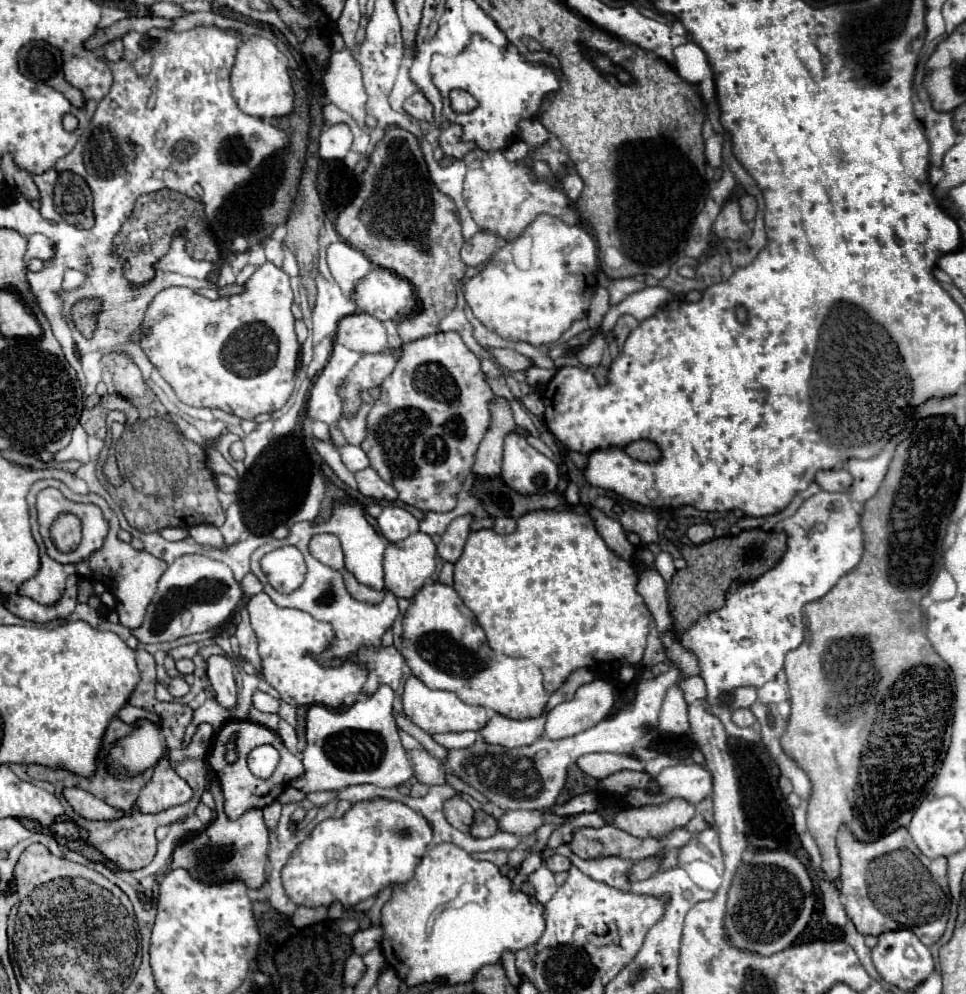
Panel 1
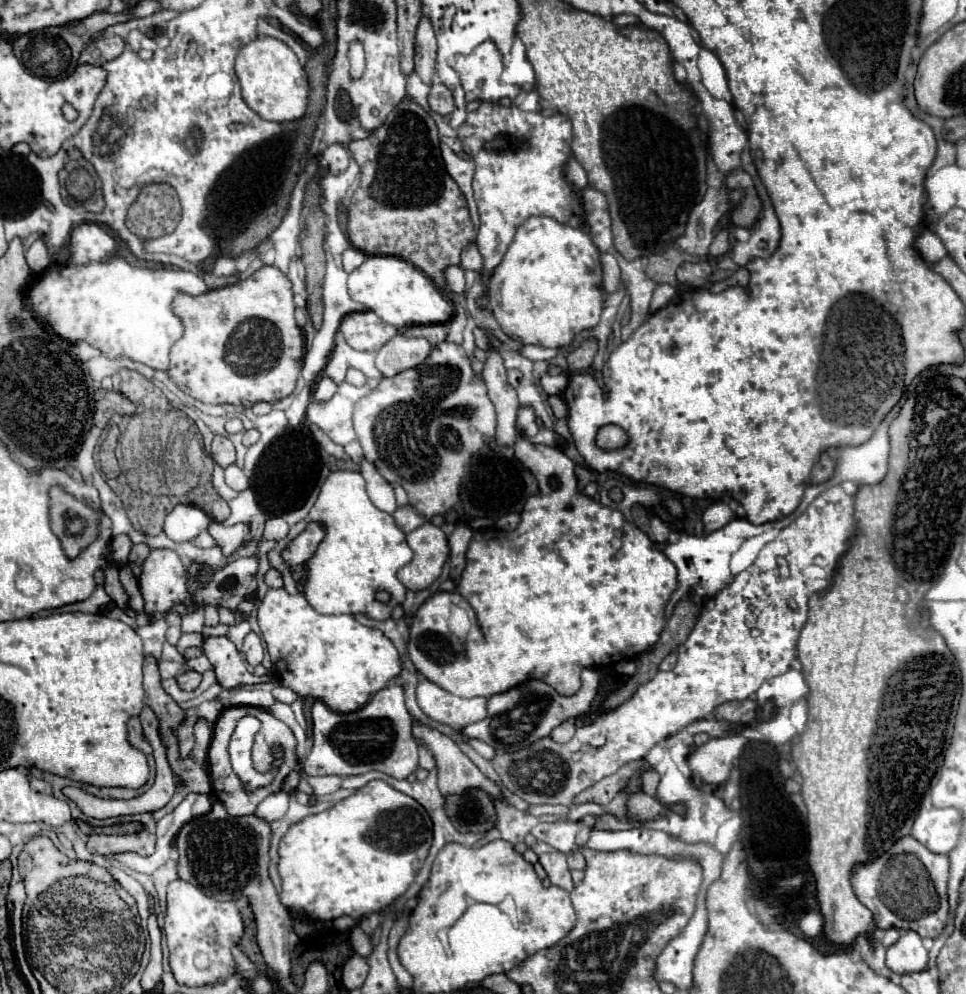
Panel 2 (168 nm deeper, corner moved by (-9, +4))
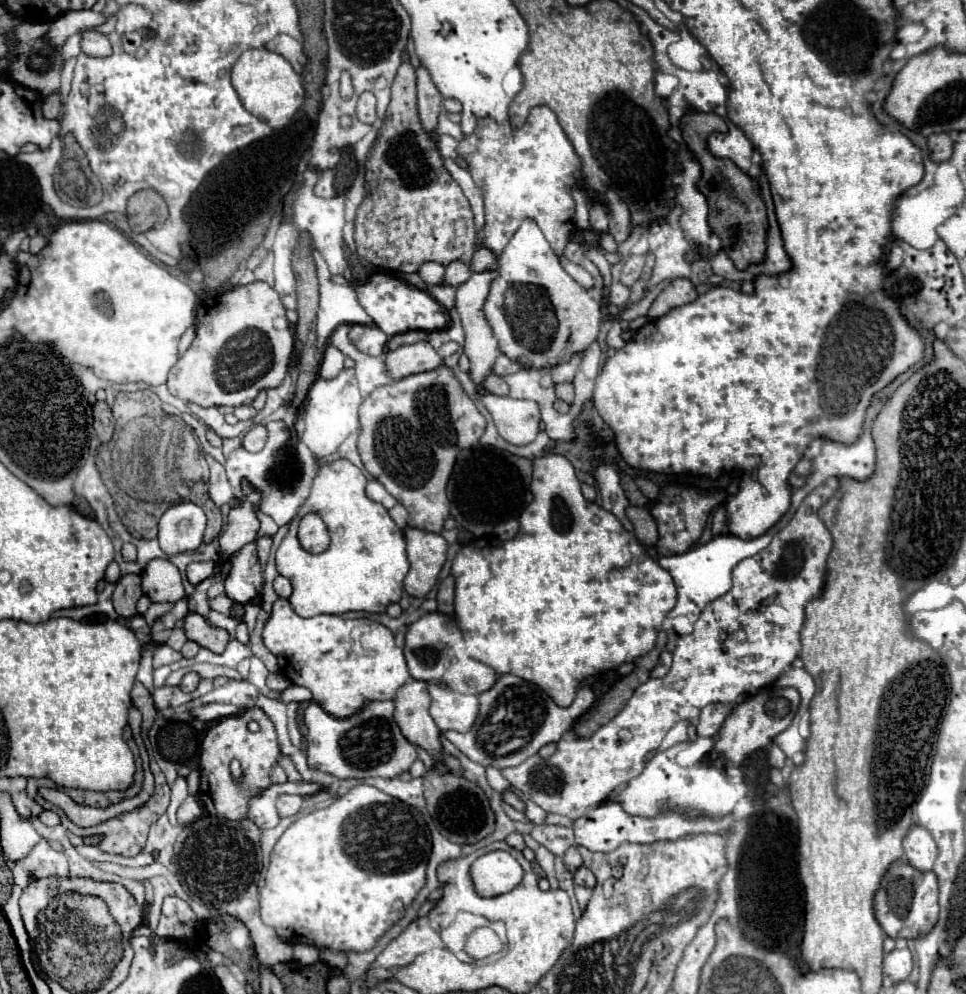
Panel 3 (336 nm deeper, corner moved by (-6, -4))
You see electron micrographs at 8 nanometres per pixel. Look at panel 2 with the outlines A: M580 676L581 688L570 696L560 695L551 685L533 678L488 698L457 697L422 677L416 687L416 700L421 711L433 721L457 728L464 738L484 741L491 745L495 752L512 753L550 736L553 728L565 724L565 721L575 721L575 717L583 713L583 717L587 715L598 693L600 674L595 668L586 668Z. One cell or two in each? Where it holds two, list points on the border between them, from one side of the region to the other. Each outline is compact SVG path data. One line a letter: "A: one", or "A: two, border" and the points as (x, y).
A: two, border (487, 698), (485, 701), (486, 715), (475, 722), (463, 725), (459, 729)

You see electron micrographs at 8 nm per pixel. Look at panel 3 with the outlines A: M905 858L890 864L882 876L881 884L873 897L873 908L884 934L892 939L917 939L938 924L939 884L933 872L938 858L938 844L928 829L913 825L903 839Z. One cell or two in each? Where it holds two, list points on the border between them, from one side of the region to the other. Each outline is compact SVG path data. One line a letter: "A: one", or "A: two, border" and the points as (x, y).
A: two, border (904, 859), (920, 871), (932, 870)

